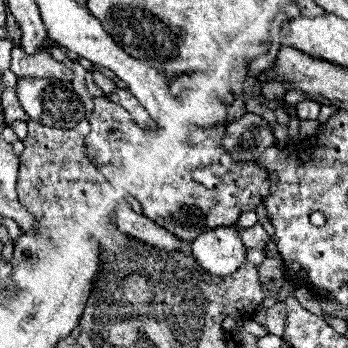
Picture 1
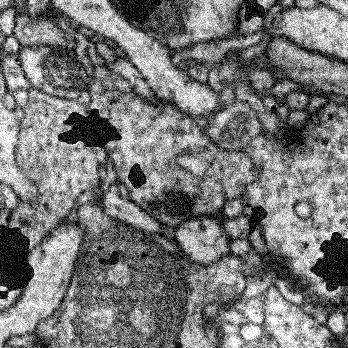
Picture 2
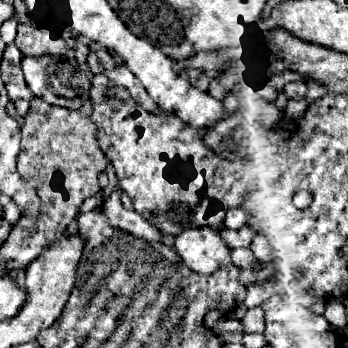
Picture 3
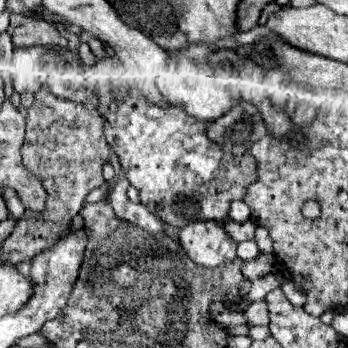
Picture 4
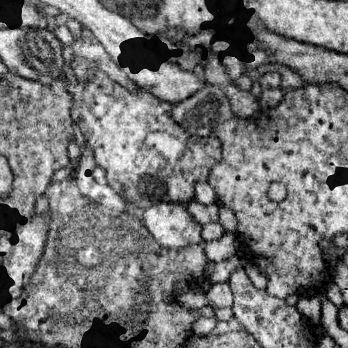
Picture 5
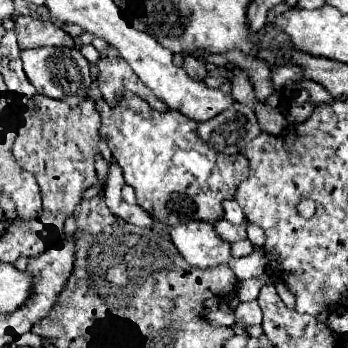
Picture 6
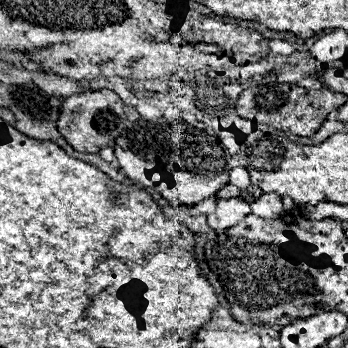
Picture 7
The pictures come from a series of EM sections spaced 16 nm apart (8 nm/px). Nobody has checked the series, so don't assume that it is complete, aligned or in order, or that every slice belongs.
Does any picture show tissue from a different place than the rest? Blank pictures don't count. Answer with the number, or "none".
7

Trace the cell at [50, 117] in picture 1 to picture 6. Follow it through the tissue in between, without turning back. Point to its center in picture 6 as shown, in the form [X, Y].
[64, 74]

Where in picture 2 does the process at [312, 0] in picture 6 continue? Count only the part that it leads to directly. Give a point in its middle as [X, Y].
[302, 0]

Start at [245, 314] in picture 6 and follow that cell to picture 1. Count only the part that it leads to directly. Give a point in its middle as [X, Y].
[276, 317]

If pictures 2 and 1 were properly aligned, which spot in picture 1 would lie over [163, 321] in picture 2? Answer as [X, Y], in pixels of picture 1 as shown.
[182, 335]

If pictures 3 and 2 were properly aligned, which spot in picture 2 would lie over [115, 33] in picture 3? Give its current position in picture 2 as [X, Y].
[114, 24]

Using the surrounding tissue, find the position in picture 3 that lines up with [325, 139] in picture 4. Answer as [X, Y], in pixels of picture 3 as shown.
[318, 129]

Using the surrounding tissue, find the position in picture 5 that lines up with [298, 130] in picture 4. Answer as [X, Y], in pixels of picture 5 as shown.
[264, 112]

